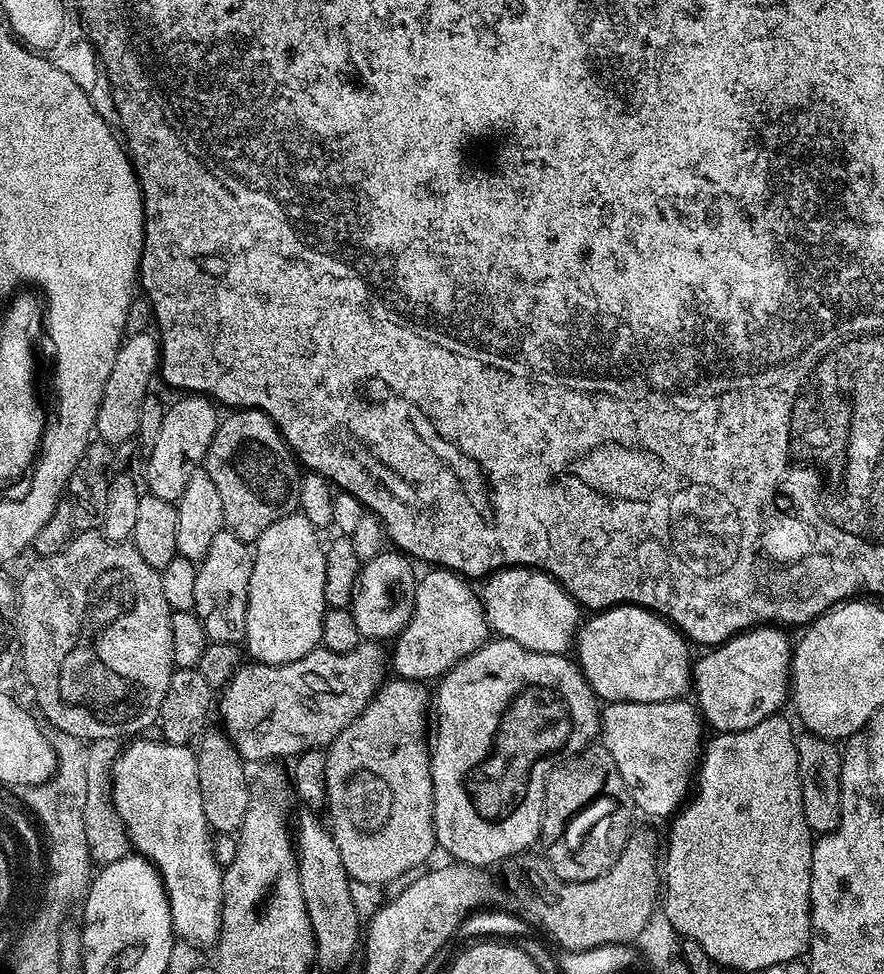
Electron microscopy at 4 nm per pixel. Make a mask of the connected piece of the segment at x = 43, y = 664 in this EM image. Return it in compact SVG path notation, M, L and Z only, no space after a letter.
M99 531L82 532L73 535L72 539L60 552L53 556L37 559L32 569L24 573L18 580L18 623L20 625L20 654L22 657L22 672L28 675L31 695L43 701L48 716L55 720L56 726L66 730L68 738L76 742L94 740L98 738L132 738L137 734L144 734L152 723L157 723L160 707L166 698L171 676L174 671L172 658L172 621L173 608L167 604L165 591L162 590L161 573L138 554L138 550L130 542L107 540Z

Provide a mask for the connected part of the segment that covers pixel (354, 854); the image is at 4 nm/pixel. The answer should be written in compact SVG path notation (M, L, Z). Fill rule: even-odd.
M392 678L387 681L381 687L380 691L376 694L376 699L369 704L368 709L364 711L362 715L359 716L354 722L350 722L350 726L346 726L346 730L342 734L338 734L338 738L334 738L332 743L327 745L326 751L328 757L326 758L326 823L331 831L334 842L338 846L338 854L342 854L342 866L346 866L346 874L348 879L355 882L357 885L360 884L388 884L391 880L396 880L399 876L407 877L408 871L411 868L419 869L421 866L419 864L424 864L428 860L428 855L432 851L437 851L438 845L436 843L436 831L434 830L434 818L432 817L432 811L434 810L434 794L432 793L432 779L430 778L430 688L427 683L421 682L419 680L402 680L399 678Z

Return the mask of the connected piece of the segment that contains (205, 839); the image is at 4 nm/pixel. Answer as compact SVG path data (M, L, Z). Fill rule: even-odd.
M136 738L131 742L125 743L119 751L119 756L113 759L111 764L113 805L116 807L120 823L123 824L125 831L128 833L131 847L135 849L139 855L145 856L145 858L151 860L152 865L160 872L160 881L164 883L164 889L168 895L173 933L175 933L181 941L188 941L188 943L193 945L215 945L220 939L220 911L222 910L222 882L224 881L224 874L222 865L216 861L216 855L212 853L214 836L206 822L206 810L202 810L202 786L198 786L198 762L196 761L196 752L187 744L170 744L163 738L157 738L157 740L144 739L148 738Z

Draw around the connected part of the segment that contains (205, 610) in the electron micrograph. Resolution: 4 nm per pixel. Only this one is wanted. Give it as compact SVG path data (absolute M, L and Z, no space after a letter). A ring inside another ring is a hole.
M223 531L210 542L206 558L199 561L194 584L193 609L211 643L239 645L246 634L246 606L252 573L253 549L233 532Z

